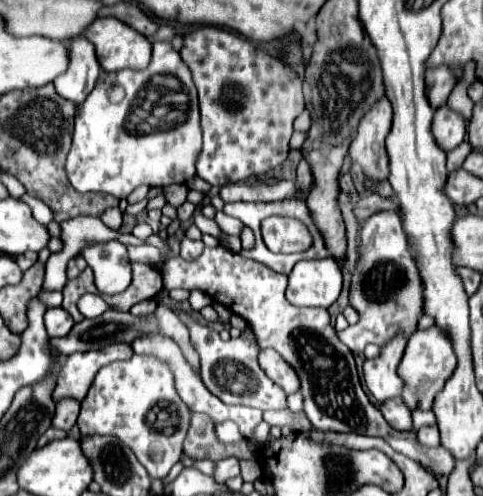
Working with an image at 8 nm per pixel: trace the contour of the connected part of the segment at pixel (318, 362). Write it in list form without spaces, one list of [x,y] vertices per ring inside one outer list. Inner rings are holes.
[[[221,245],[205,247],[203,255],[195,261],[183,261],[181,257],[171,257],[163,263],[165,289],[199,289],[207,293],[221,305],[227,305],[235,315],[243,317],[257,335],[261,349],[275,349],[289,365],[297,371],[301,381],[301,391],[305,399],[305,415],[311,425],[319,431],[355,431],[371,437],[385,439],[397,453],[407,455],[431,473],[449,475],[455,469],[455,457],[443,447],[425,447],[417,441],[415,431],[397,431],[383,419],[381,411],[369,401],[361,389],[353,353],[339,341],[335,329],[329,323],[327,309],[307,309],[295,307],[285,299],[287,275],[275,273],[263,263],[251,261],[233,253]]]

